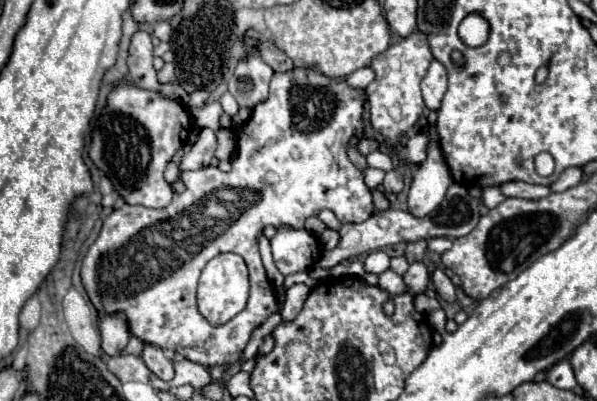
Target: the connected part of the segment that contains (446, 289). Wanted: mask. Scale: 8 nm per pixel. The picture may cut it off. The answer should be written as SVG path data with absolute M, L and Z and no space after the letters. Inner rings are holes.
M436 269L432 273L432 283L434 283L434 289L436 293L448 301L448 303L454 303L456 301L456 287L452 285L452 281L446 277L446 273L442 269Z

